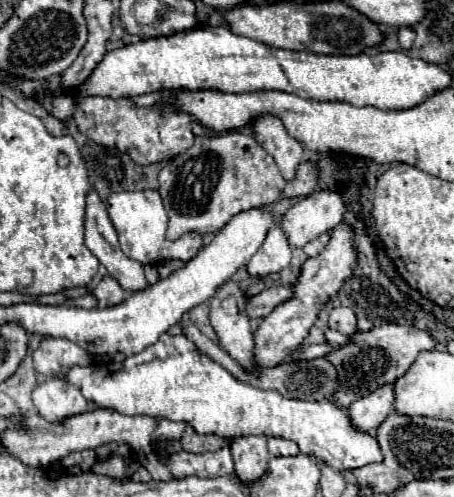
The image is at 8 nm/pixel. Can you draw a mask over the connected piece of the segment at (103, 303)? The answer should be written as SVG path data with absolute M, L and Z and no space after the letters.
M106 276L94 290L94 296L98 300L98 308L106 308L106 306L116 306L122 304L126 300L126 292L120 288L120 284Z

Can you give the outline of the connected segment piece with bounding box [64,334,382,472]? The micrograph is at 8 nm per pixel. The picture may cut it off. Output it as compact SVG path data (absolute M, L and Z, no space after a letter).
M162 334L156 344L128 356L124 362L76 366L64 378L82 390L82 396L98 408L112 408L128 416L156 416L186 422L198 434L216 434L226 442L232 442L236 436L280 436L296 442L302 454L314 456L340 472L382 460L376 434L356 428L348 412L332 400L292 400L280 392L244 384L202 354L186 336Z

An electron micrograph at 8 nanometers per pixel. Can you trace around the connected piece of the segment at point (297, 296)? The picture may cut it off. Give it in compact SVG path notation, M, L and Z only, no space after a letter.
M338 224L330 232L330 242L324 248L324 252L314 258L308 258L306 264L302 266L298 284L294 286L294 296L284 304L280 304L270 316L262 320L262 324L254 332L254 360L260 368L274 368L282 364L290 352L302 346L322 304L334 298L336 292L342 288L344 280L352 276L356 264L356 250L352 242L354 242L352 230L346 224Z

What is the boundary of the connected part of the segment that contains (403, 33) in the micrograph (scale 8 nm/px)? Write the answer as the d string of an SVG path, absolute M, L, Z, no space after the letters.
M398 28L398 42L400 42L400 46L404 48L404 50L410 50L412 48L412 42L414 42L414 38L416 38L416 34L414 34L414 30L410 30L410 28Z

